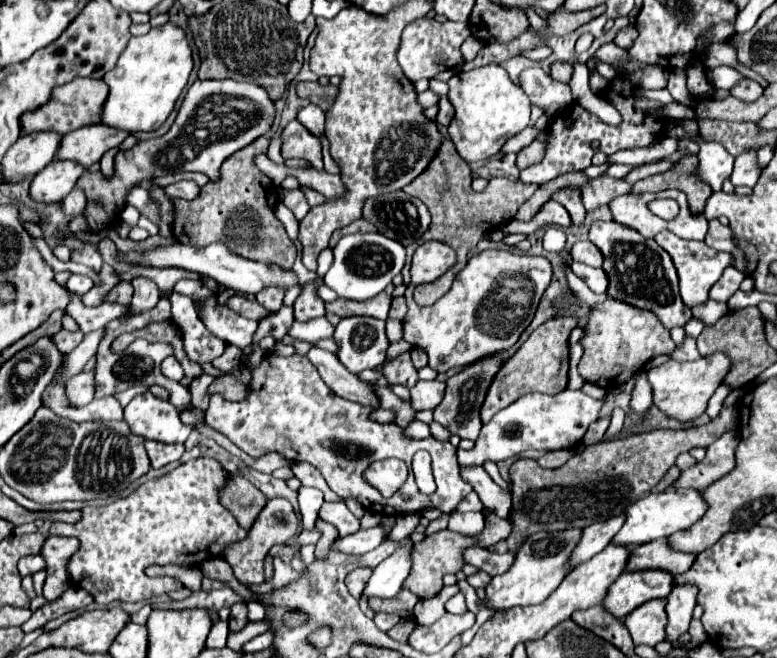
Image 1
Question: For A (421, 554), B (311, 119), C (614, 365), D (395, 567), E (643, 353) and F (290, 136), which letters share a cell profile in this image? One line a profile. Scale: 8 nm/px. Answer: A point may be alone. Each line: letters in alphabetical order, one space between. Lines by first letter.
A
B
C E
D
F

